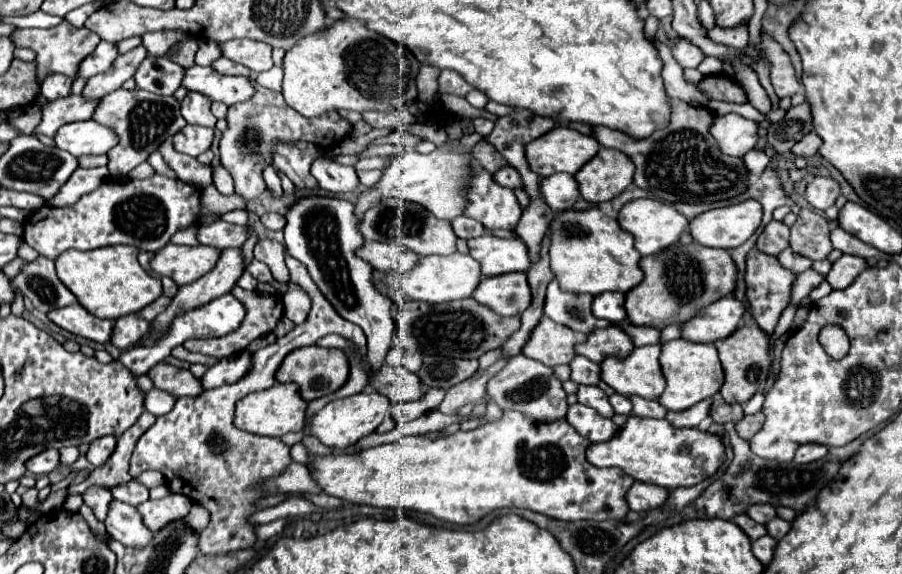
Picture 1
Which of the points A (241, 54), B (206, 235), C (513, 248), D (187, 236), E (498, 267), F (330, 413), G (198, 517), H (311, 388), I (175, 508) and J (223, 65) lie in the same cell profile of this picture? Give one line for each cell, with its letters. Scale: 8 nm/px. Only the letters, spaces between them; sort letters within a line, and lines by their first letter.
A
B
C E
D
F
G
H
I
J

